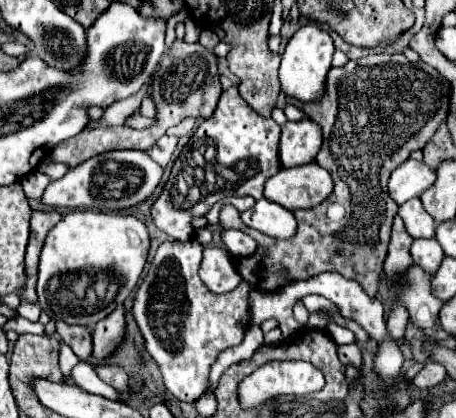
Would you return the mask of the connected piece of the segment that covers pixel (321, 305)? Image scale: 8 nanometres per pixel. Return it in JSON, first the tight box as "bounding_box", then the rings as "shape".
{"bounding_box":[300,295,334,313],"shape":[[[306,295],[306,297],[302,297],[300,301],[304,303],[304,307],[306,307],[310,313],[312,313],[312,311],[318,311],[318,309],[326,309],[326,307],[328,307],[330,311],[334,309],[332,303],[330,303],[328,299],[324,299],[322,295]]]}

